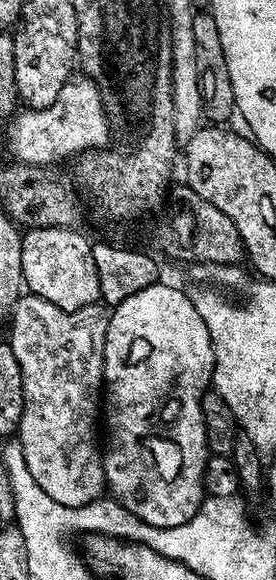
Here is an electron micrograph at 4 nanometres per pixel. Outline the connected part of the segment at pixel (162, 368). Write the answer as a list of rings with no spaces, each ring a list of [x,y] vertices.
[[[159,282],[140,290],[140,294],[132,294],[132,298],[124,298],[124,302],[113,305],[108,322],[108,334],[104,346],[104,362],[102,363],[102,379],[104,381],[104,455],[102,465],[106,471],[106,486],[109,495],[123,504],[136,518],[146,523],[147,528],[171,528],[184,526],[188,518],[196,514],[196,510],[204,502],[202,475],[208,449],[206,447],[206,431],[202,417],[202,395],[208,391],[214,375],[214,343],[210,341],[208,326],[204,326],[204,318],[196,310],[193,299],[185,296],[178,288]]]

